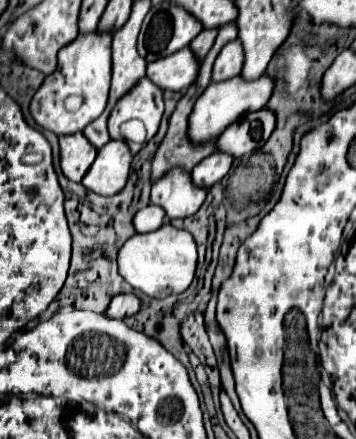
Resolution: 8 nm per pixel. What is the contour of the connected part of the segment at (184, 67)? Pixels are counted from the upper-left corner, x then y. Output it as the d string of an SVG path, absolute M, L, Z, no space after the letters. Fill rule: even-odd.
M188 47L164 59L152 61L146 67L146 77L160 89L168 89L168 91L188 89L196 79L196 73L198 73L198 61Z

